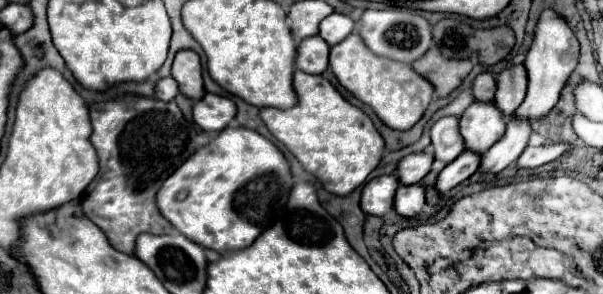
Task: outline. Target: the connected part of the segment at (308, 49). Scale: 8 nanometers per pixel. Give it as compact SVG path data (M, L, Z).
M321 36L301 40L297 50L297 68L307 74L321 74L329 66L329 44Z

